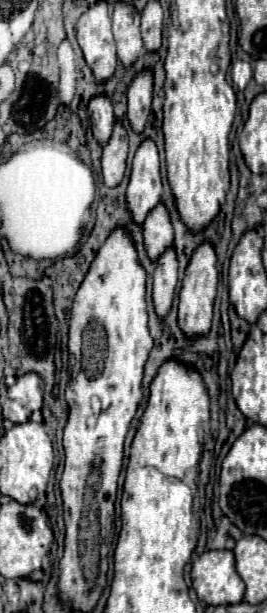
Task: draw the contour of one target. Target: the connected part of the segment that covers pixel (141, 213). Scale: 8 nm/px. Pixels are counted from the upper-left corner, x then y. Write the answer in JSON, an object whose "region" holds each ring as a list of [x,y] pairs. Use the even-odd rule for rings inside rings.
{"region":[[[143,140],[135,158],[131,180],[127,188],[127,208],[135,224],[143,224],[145,216],[159,204],[161,196],[161,174],[159,174],[159,154],[153,140]]]}

